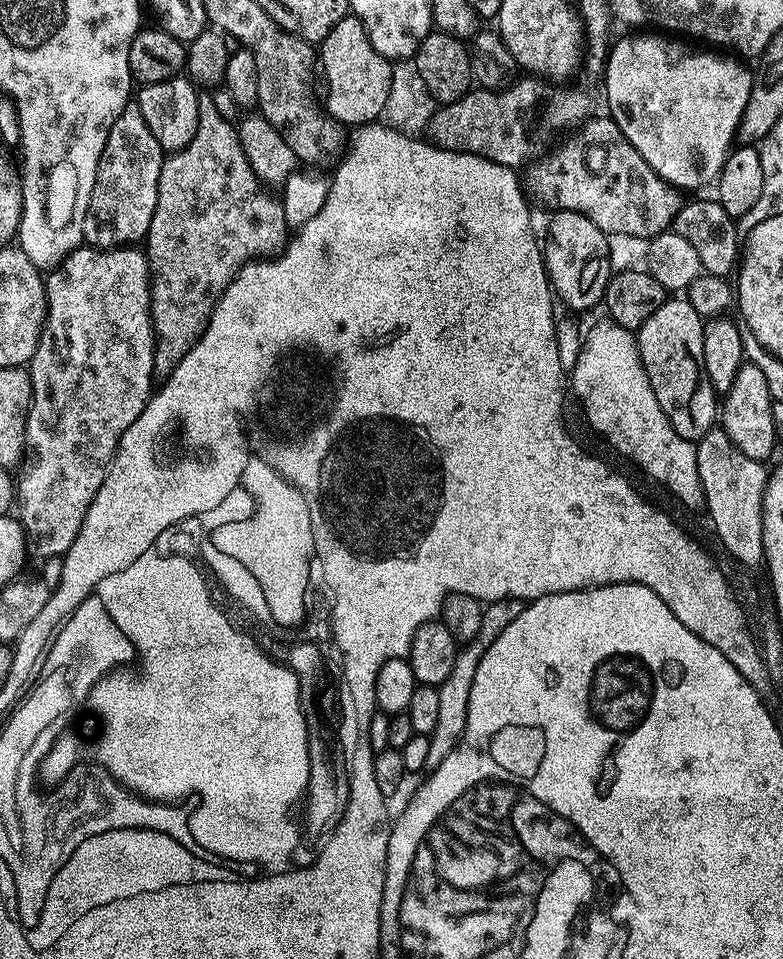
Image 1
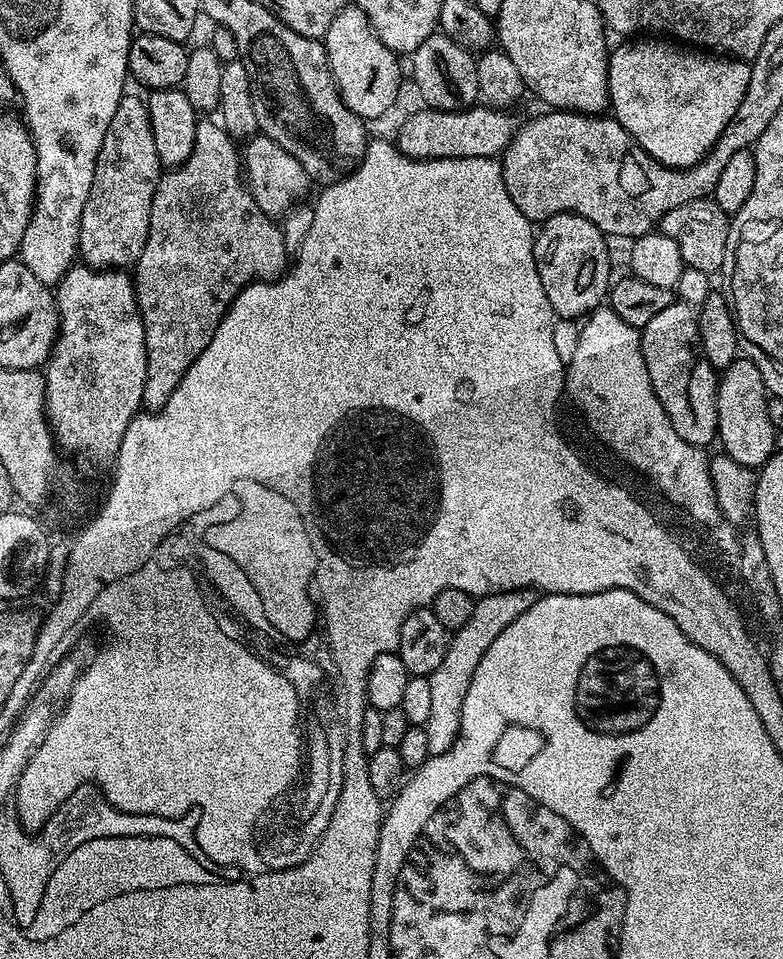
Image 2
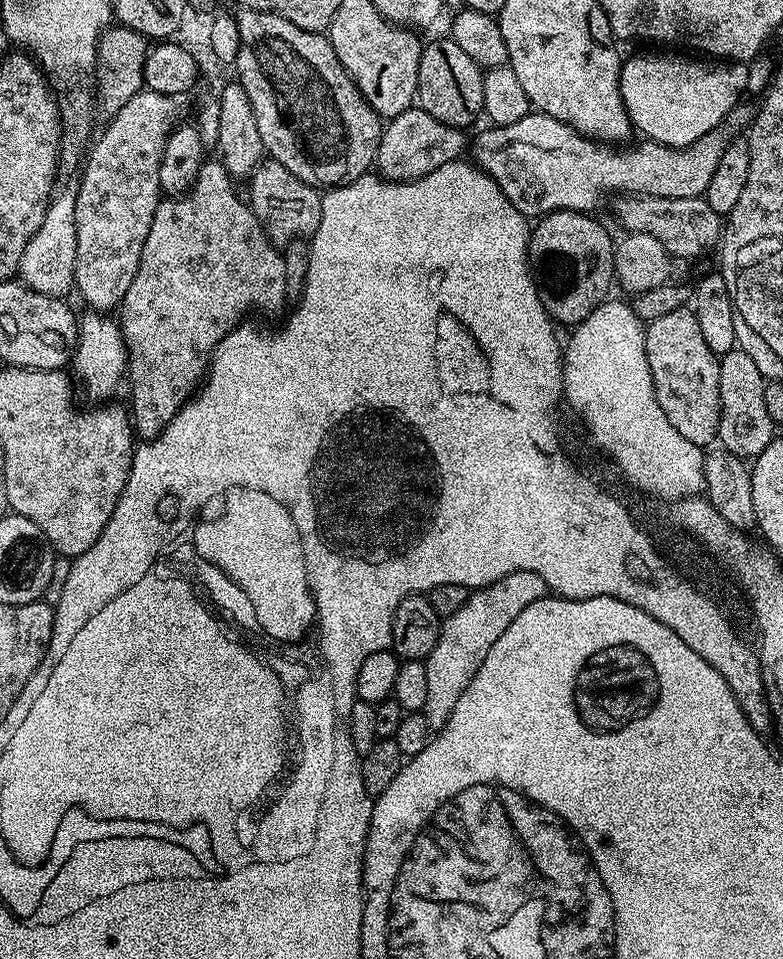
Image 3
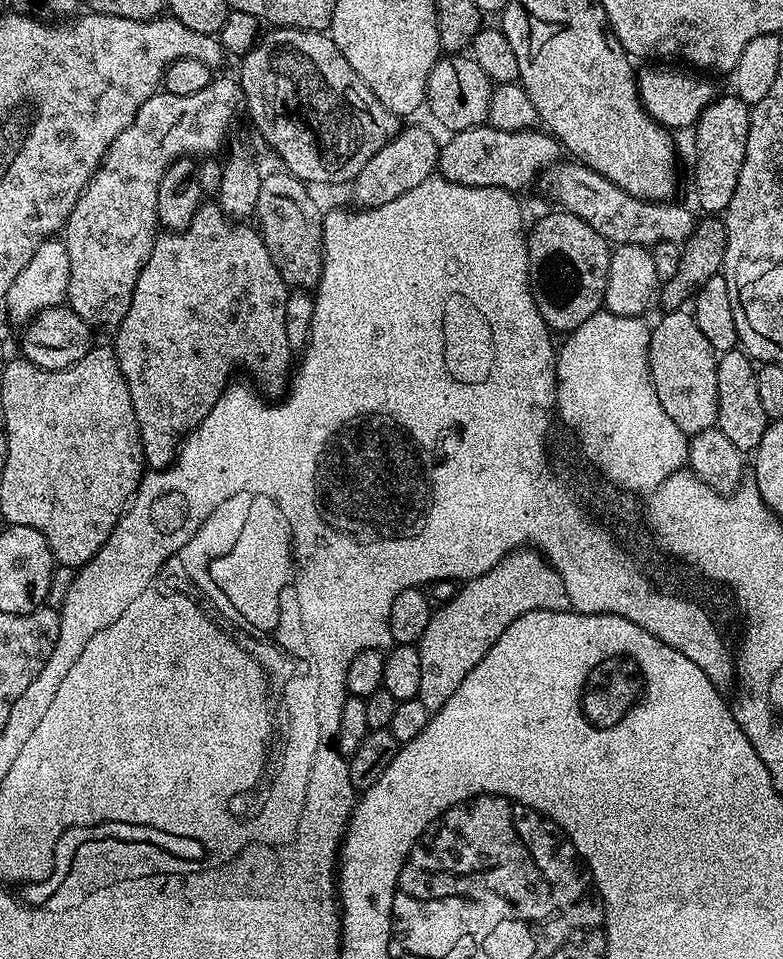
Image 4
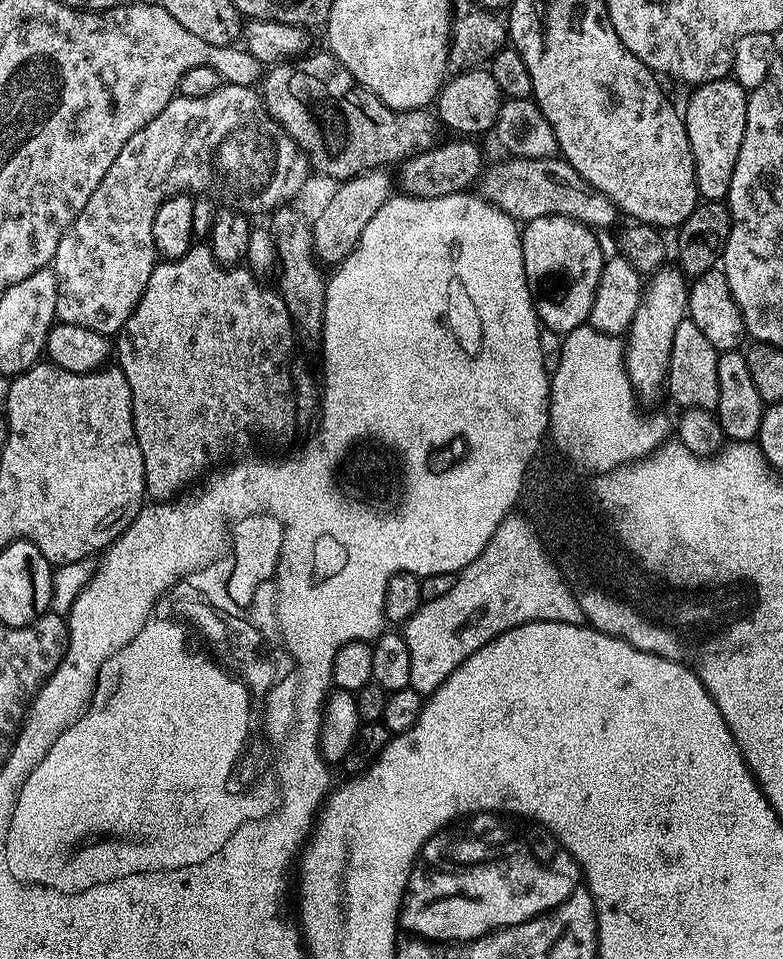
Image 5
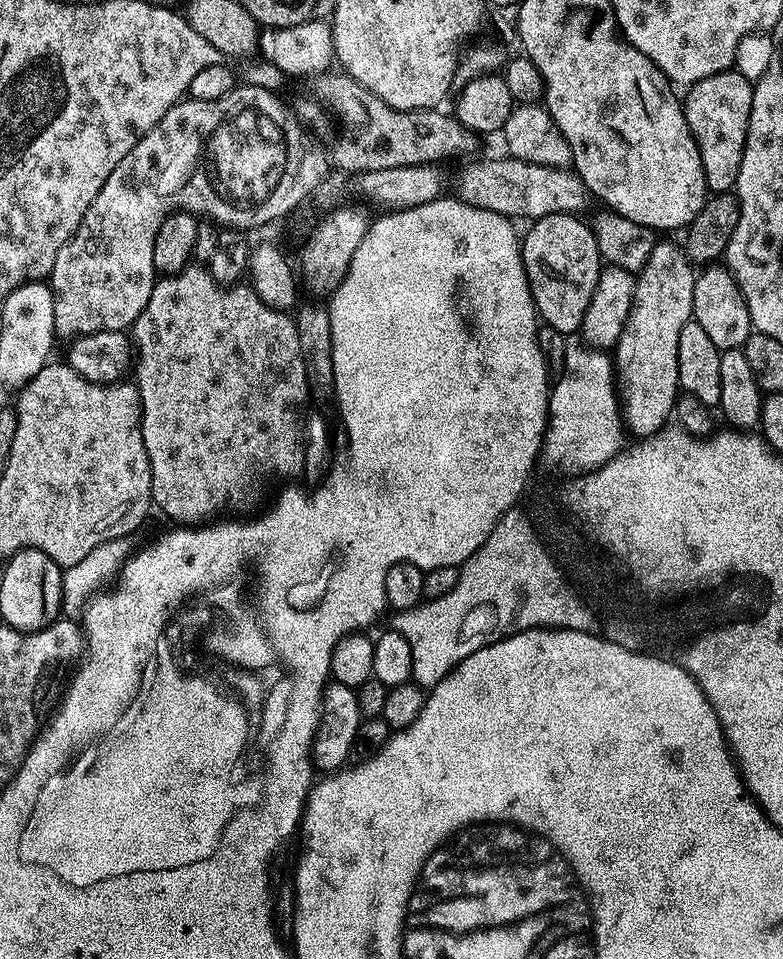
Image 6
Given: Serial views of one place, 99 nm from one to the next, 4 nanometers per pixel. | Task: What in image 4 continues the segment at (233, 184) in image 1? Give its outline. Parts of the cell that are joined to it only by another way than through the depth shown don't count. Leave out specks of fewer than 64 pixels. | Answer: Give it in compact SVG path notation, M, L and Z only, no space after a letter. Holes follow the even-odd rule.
M204 202L201 203L200 208L194 214L194 218L185 228L180 229L179 232L165 231L163 234L157 235L150 250L150 258L142 266L142 274L138 274L138 282L134 286L134 294L130 298L130 310L126 310L126 318L122 318L119 328L115 329L114 351L120 363L122 374L128 383L130 402L134 402L134 418L138 422L140 441L144 451L144 463L149 469L166 468L176 459L176 449L180 447L180 441L198 427L202 418L206 418L206 414L210 414L214 402L218 402L218 398L233 379L232 371L235 368L249 372L257 380L255 383L258 385L259 391L268 398L273 398L272 396L276 396L275 398L283 397L290 383L290 369L294 364L294 353L286 338L286 302L290 288L289 285L285 284L282 274L278 274L278 266L274 266L259 231L255 227L247 228L248 226L247 223L237 222L229 218L221 210L219 203L208 204L208 202Z

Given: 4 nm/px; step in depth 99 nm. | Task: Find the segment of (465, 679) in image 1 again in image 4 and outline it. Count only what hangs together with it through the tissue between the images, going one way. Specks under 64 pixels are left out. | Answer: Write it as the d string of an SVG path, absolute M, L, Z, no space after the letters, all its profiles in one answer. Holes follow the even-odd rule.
M525 546L511 552L509 556L502 557L498 566L494 566L486 574L467 581L457 591L454 599L433 611L430 622L418 642L420 669L422 670L422 686L418 699L422 702L422 706L426 706L429 713L437 712L448 701L450 694L454 694L454 690L458 690L458 686L462 686L462 678L466 678L466 674L470 674L470 670L474 670L474 666L478 666L478 662L482 662L482 658L488 653L490 646L494 646L494 642L498 642L498 638L502 638L502 630L506 630L506 626L510 626L510 622L522 618L522 614L534 610L567 612L571 607L572 603L566 594L563 578L552 569L551 564L544 559L541 553Z

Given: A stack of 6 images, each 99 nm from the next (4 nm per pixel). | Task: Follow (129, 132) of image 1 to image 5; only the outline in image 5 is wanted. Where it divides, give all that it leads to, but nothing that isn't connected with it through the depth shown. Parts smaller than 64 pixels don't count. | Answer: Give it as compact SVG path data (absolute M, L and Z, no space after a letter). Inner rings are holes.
M224 82L202 98L177 95L166 110L146 122L146 126L142 126L142 130L138 130L138 134L134 134L126 146L122 146L118 158L114 158L110 170L106 170L106 178L98 182L98 190L90 194L90 202L82 206L82 214L74 218L62 242L58 242L56 256L50 265L58 282L56 320L61 324L101 332L109 338L115 337L115 332L123 329L138 306L146 290L146 282L150 282L150 274L157 266L154 214L158 214L158 206L162 206L164 200L185 190L197 194L211 188L221 188L237 200L235 203L245 213L268 214L291 201L288 199L299 190L304 180L300 160L302 164L302 156L295 142L266 111L261 93L255 87Z

